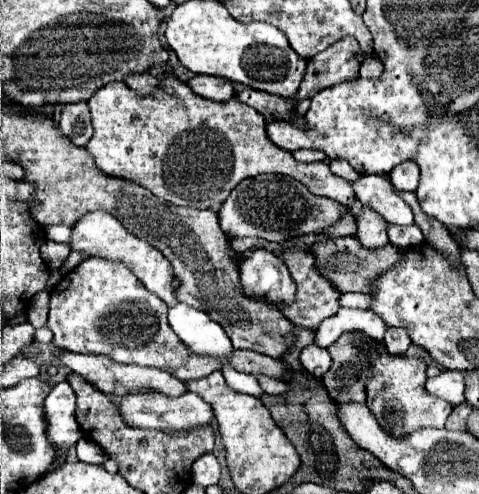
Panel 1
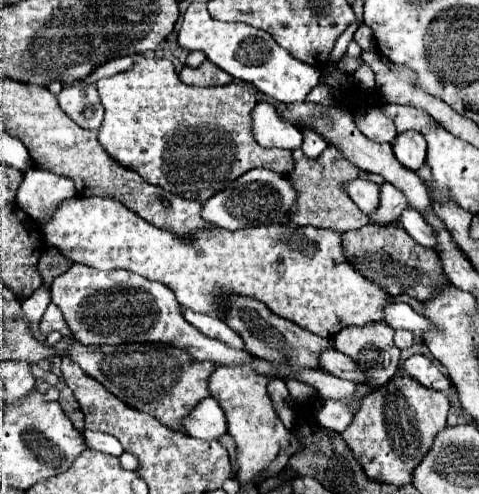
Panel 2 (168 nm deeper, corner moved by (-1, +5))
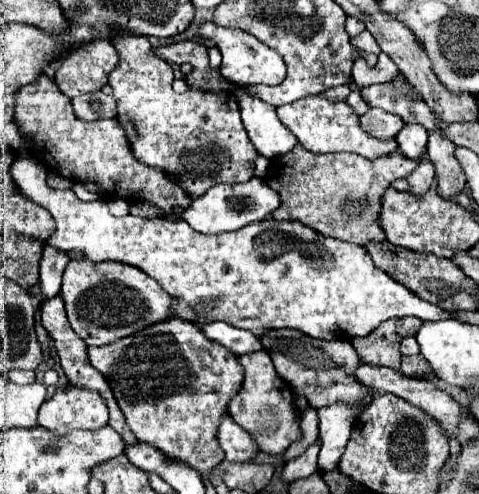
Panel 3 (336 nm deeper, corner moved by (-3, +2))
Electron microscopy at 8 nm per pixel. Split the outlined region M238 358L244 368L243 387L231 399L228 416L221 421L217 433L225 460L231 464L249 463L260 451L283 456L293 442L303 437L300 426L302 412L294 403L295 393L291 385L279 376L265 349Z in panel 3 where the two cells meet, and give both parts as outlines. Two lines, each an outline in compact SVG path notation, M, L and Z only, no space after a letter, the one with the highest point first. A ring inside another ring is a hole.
M265 349L238 358L244 368L243 387L231 399L228 416L252 435L260 451L283 456L293 442L303 437L300 426L302 412L294 403L295 393L291 385L279 376Z
M230 416L221 421L217 440L225 454L226 462L231 464L249 463L260 452L252 435L235 423Z

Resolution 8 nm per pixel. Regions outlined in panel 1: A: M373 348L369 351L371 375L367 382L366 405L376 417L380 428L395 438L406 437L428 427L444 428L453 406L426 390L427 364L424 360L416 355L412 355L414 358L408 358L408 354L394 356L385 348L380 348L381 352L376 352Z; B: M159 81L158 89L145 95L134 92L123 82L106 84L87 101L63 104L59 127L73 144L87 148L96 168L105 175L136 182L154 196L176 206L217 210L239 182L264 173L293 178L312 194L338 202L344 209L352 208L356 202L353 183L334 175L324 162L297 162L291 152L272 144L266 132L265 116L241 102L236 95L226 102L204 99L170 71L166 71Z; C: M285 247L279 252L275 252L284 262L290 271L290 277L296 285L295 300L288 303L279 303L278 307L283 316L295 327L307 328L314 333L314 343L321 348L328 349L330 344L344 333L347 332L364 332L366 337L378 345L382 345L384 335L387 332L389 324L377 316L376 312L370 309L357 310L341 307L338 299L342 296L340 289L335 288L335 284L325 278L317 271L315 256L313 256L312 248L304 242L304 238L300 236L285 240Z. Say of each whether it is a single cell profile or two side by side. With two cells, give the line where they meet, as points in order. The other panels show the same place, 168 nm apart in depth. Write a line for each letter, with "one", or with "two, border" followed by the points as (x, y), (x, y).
A: one
B: two, border (87, 101), (93, 133), (85, 144), (86, 146)
C: two, border (340, 306), (334, 314), (329, 315), (319, 324), (314, 333)

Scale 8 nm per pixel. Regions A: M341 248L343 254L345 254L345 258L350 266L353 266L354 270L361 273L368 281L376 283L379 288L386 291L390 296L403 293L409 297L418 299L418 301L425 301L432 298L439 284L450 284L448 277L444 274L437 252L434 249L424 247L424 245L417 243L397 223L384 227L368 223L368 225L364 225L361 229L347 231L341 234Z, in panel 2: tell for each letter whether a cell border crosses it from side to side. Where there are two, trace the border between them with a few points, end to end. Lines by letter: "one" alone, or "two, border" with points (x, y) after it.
A: one

